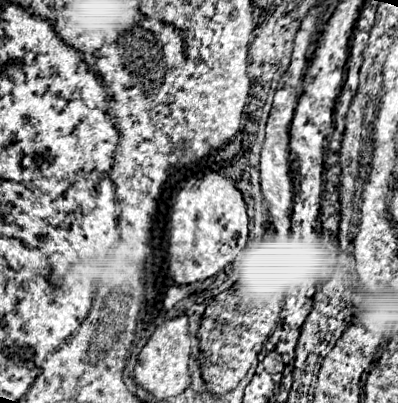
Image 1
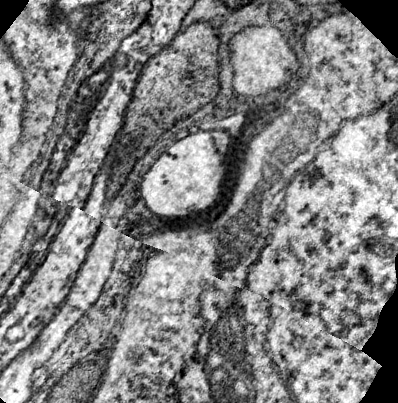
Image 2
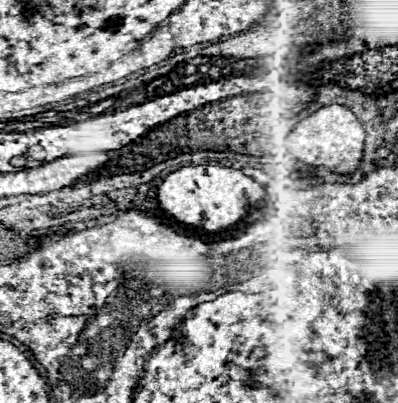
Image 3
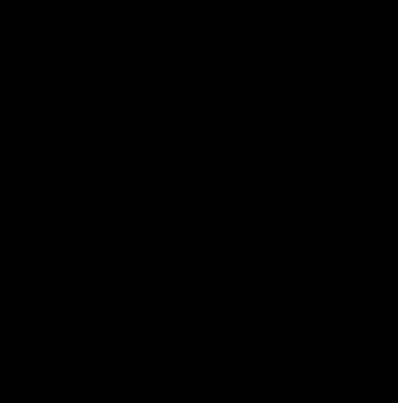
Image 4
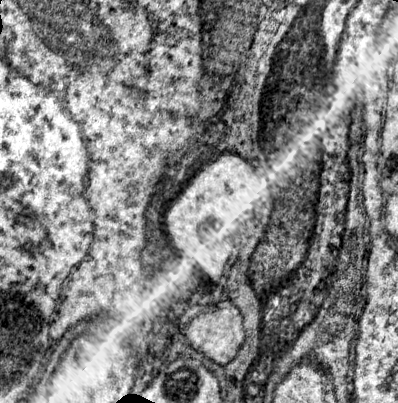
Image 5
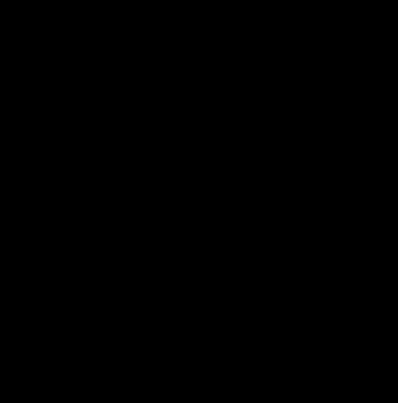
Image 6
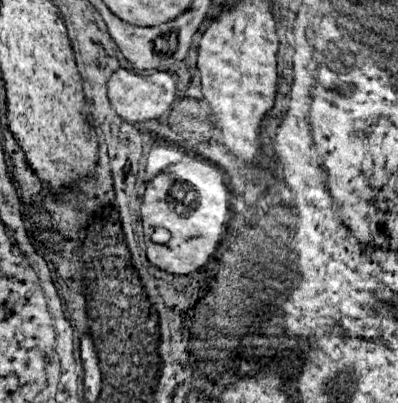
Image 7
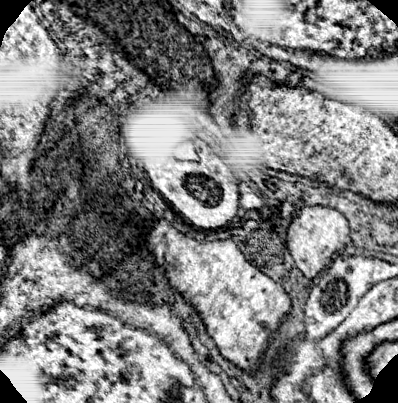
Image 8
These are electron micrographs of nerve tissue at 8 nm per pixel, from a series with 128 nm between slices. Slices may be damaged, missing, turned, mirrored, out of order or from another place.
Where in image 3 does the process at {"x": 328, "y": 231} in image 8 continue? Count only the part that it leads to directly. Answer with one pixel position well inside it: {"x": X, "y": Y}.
{"x": 328, "y": 138}

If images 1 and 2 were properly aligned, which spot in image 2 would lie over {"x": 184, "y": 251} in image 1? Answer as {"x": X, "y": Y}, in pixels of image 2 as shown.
{"x": 225, "y": 158}

